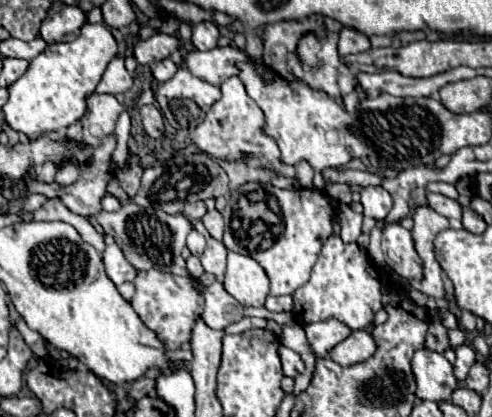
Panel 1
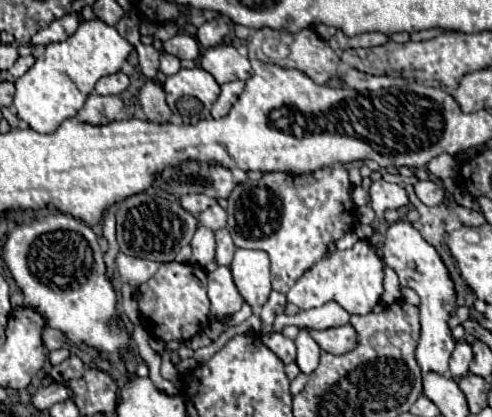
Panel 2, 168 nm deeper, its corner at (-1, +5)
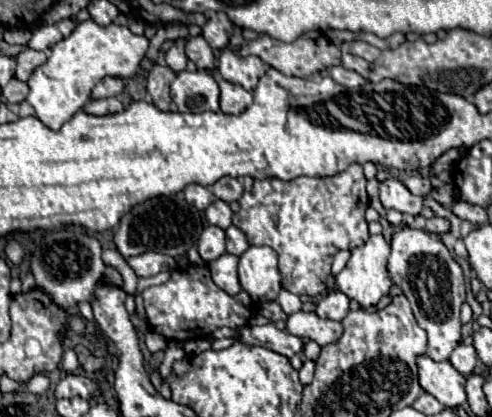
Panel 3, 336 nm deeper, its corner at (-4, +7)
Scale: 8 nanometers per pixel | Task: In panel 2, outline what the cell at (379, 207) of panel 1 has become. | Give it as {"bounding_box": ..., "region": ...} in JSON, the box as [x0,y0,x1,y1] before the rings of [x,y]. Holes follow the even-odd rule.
{"bounding_box":[369,179,409,219],"region":[[[383,179],[373,181],[369,187],[369,197],[371,197],[371,207],[379,219],[383,219],[385,209],[399,209],[409,205],[409,197],[401,185],[387,183]]]}

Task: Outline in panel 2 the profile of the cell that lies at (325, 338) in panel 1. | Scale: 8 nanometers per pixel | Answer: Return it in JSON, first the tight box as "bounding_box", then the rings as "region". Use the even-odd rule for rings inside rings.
{"bounding_box":[273,301,349,331],"region":[[[329,301],[317,309],[299,311],[293,317],[287,317],[284,313],[279,314],[273,323],[273,329],[281,331],[281,327],[285,325],[297,325],[297,327],[321,331],[321,329],[331,329],[331,327],[341,327],[347,323],[349,323],[349,313],[335,301]]]}

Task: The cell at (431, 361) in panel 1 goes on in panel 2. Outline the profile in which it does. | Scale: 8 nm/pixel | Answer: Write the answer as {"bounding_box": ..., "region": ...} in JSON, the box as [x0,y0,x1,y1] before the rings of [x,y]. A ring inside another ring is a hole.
{"bounding_box":[385,221,455,375],"region":[[[407,221],[391,223],[385,233],[385,263],[399,275],[401,287],[411,287],[421,297],[419,313],[421,313],[421,339],[415,351],[417,363],[423,371],[423,375],[435,371],[439,375],[445,375],[449,371],[449,357],[455,349],[455,341],[451,339],[451,331],[447,327],[447,319],[451,311],[455,309],[455,289],[453,281],[449,279],[449,271],[443,265],[441,257],[429,245],[421,233]]]}

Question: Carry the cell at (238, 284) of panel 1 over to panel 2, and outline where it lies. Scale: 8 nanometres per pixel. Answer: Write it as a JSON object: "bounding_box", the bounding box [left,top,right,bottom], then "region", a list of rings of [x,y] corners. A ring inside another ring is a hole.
{"bounding_box":[231,249,271,305],"region":[[[237,249],[231,273],[237,291],[249,305],[263,305],[271,293],[271,275],[269,275],[269,259],[263,251]]]}

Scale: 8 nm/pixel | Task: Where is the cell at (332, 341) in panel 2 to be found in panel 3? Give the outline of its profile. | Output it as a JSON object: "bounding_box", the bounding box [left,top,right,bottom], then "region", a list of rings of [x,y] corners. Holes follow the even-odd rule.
{"bounding_box":[286,311,342,345],"region":[[[296,311],[286,317],[286,331],[296,337],[308,337],[318,345],[328,345],[342,335],[342,325],[338,321],[322,319],[316,313]]]}

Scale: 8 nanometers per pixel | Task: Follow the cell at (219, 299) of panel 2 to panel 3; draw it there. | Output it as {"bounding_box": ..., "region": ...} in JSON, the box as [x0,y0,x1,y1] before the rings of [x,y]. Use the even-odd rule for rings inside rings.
{"bounding_box":[210,253,242,295],"region":[[[224,253],[222,257],[218,257],[218,261],[210,263],[210,273],[214,283],[224,289],[230,295],[236,295],[242,287],[238,281],[238,257]]]}

